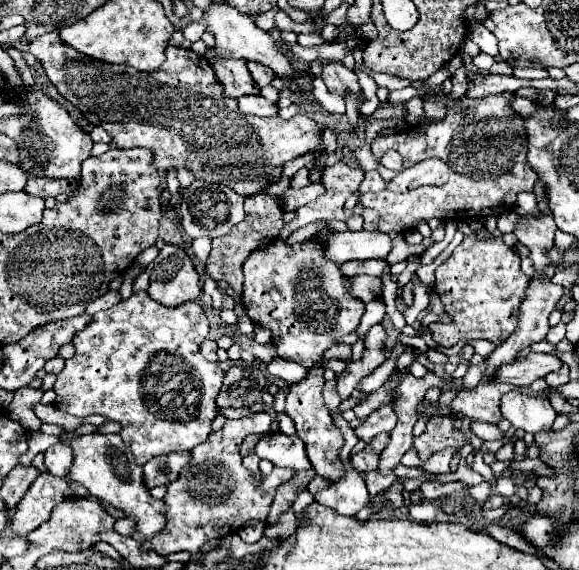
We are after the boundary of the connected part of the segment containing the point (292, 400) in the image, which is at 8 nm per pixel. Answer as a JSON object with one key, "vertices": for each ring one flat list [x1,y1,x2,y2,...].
{"vertices":[[315,366,309,368,307,376,301,382,295,382,289,386,287,392,287,406,285,406,285,414,295,422,297,428,297,436,305,442,307,446,307,456,311,458,311,464,315,468,317,474,329,478,329,480,337,480,343,474,343,466,339,462,339,450,343,446,343,436,337,430,329,410,323,404,323,396,321,396,321,386,323,386,323,368]]}

